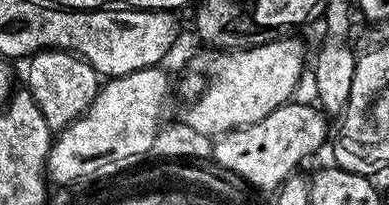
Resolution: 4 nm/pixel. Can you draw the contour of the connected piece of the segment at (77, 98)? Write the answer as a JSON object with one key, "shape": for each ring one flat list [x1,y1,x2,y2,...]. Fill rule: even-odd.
{"shape":[[44,49,42,53,34,53,28,58,27,65,27,88,35,103,39,103,39,111,43,111,47,127,63,130,85,114,87,107,91,107,99,88,99,75,85,58,78,57,76,53,64,53,62,49]]}

